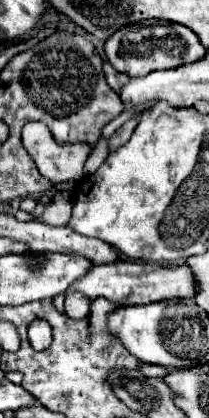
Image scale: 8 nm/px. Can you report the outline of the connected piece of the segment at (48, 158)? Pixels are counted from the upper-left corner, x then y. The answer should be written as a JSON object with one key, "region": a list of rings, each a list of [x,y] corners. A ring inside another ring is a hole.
{"region":[[[28,123],[22,129],[22,143],[34,159],[42,177],[52,185],[62,181],[76,181],[84,175],[84,163],[90,155],[86,143],[58,145],[44,123]]]}

